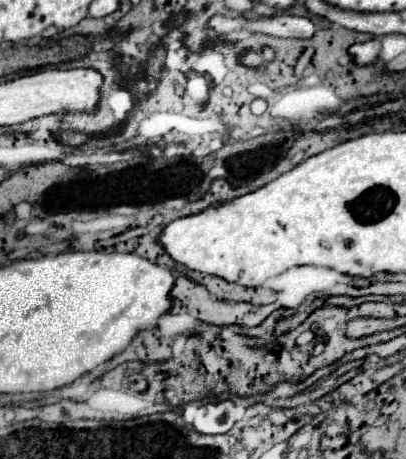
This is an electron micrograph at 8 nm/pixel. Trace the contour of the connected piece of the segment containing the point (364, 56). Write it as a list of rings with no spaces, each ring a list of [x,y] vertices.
[[[373,38],[373,40],[367,40],[367,42],[357,42],[357,44],[351,44],[349,46],[349,56],[353,58],[353,62],[357,66],[367,66],[367,64],[373,64],[381,52],[381,40],[379,38]]]

